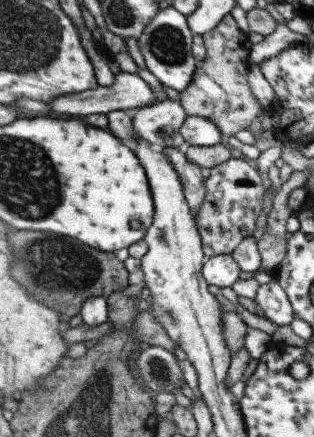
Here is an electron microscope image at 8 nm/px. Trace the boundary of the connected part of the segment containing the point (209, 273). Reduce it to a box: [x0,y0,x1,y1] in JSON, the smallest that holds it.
[202,254,240,288]

